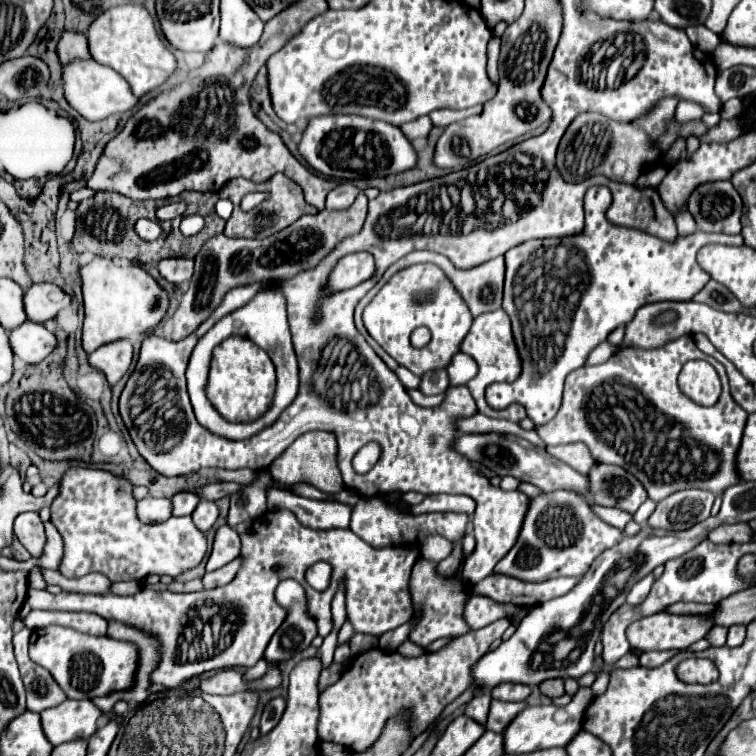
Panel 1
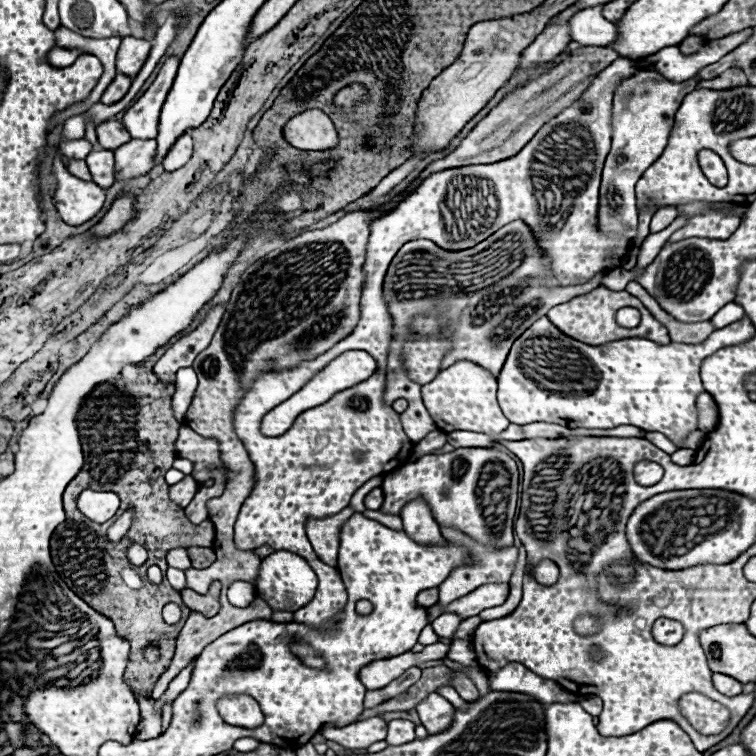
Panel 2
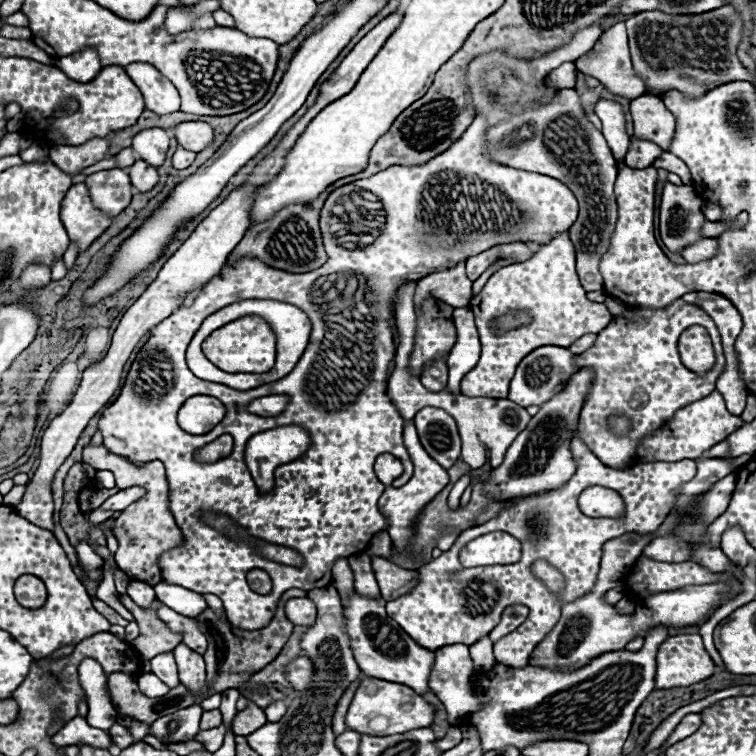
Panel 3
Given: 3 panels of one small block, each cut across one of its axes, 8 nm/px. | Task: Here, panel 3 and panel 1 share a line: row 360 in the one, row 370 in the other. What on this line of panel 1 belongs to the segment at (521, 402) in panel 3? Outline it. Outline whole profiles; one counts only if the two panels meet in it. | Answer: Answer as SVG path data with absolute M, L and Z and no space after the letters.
M592 186L584 198L584 210L586 210L584 232L564 238L528 240L518 244L516 248L510 248L504 254L506 278L504 278L502 308L512 320L512 334L516 340L516 348L520 352L522 372L510 384L491 384L486 389L485 396L488 404L496 410L507 408L512 403L522 404L536 428L550 422L556 416L566 376L572 370L584 366L592 348L604 342L612 330L632 322L638 308L652 302L688 302L694 298L696 292L700 292L700 288L704 288L704 284L708 284L710 276L696 262L696 254L702 246L744 244L742 236L706 234L700 230L688 236L678 236L674 242L666 242L660 240L658 236L640 232L636 228L620 228L616 224L610 224L604 216L610 202L612 196L608 188Z

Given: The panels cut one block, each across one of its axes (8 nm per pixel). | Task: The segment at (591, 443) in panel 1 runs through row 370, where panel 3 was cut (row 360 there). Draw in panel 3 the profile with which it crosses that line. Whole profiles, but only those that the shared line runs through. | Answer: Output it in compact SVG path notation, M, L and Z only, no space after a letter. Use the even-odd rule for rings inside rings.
M676 300L664 310L626 306L624 314L620 314L620 318L612 318L612 322L596 336L592 350L576 354L574 358L578 370L594 370L594 380L588 394L584 396L580 412L578 436L606 466L612 468L632 464L636 460L636 444L640 442L640 438L668 422L678 408L712 394L716 380L724 372L724 354L716 324L712 324L710 316L704 310L686 304L684 300ZM694 324L700 324L708 330L716 352L716 366L704 378L686 370L678 356L678 336ZM612 414L630 418L628 434L620 436L610 430L608 420Z

